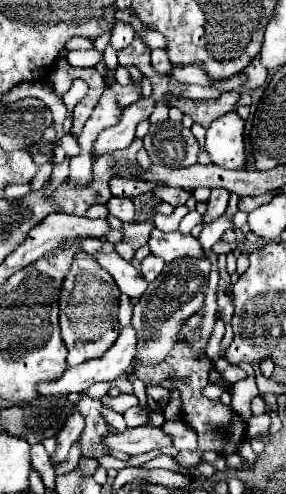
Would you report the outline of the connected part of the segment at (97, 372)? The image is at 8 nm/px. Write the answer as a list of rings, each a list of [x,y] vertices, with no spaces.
[[[132,326],[122,328],[114,346],[102,356],[80,366],[68,368],[62,378],[40,382],[40,396],[68,396],[72,392],[86,392],[94,382],[110,382],[126,372],[136,354],[136,332]]]

